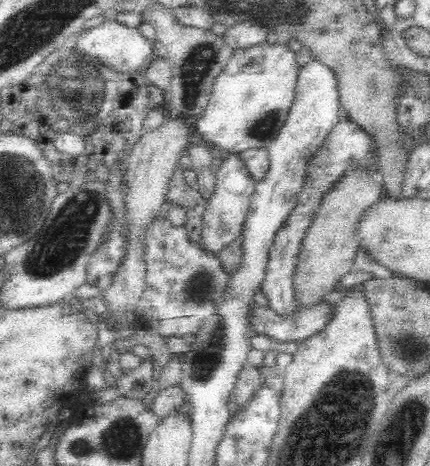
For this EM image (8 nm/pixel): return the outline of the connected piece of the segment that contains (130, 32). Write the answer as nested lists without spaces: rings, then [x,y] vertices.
[[[106,19],[99,26],[82,30],[75,48],[76,52],[94,56],[104,65],[122,72],[141,71],[154,58],[153,41],[144,37],[138,27],[126,26],[117,19]]]

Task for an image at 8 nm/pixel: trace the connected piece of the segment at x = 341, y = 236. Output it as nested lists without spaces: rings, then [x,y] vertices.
[[[350,170],[336,188],[324,196],[325,202],[304,238],[292,278],[293,305],[296,309],[320,304],[330,292],[338,288],[340,278],[355,270],[354,258],[360,245],[354,237],[354,225],[360,220],[362,212],[368,210],[368,206],[380,200],[381,190],[382,184],[379,183],[374,170]]]

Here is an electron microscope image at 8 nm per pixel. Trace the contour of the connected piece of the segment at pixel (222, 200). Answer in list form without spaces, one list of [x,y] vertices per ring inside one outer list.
[[[231,153],[224,159],[218,170],[215,170],[215,187],[208,198],[204,216],[202,216],[202,230],[199,240],[200,249],[210,256],[218,256],[220,252],[241,237],[245,219],[249,214],[250,197],[255,190],[255,180],[244,168],[237,153]]]

